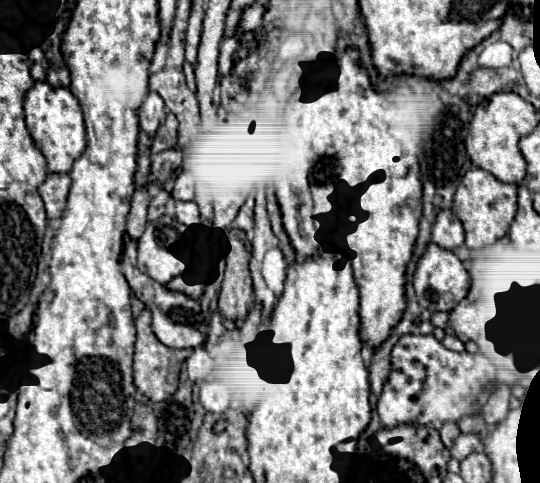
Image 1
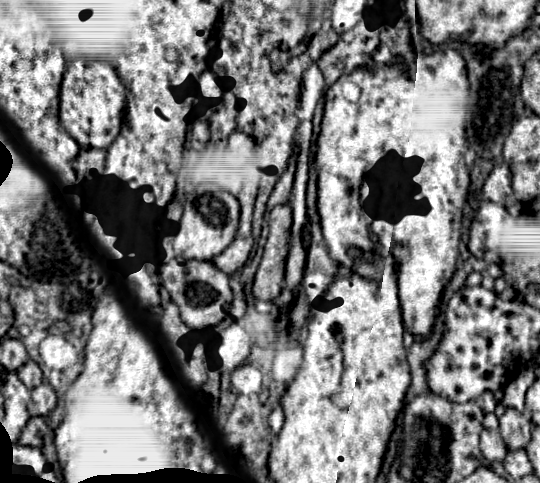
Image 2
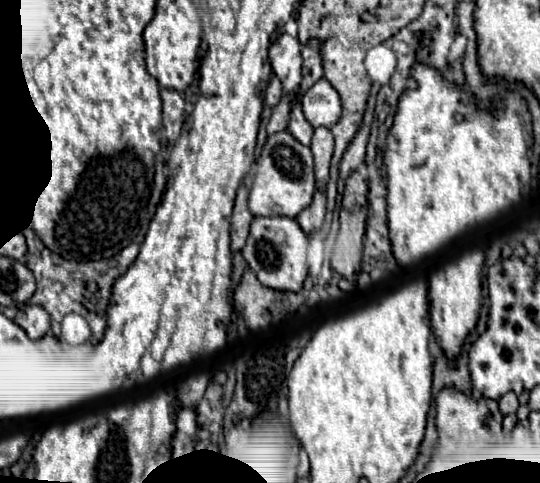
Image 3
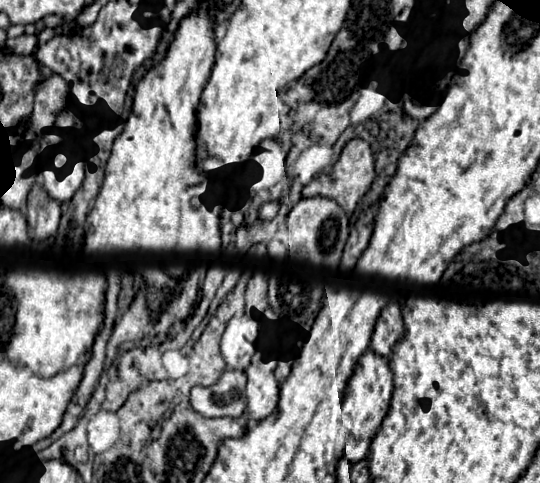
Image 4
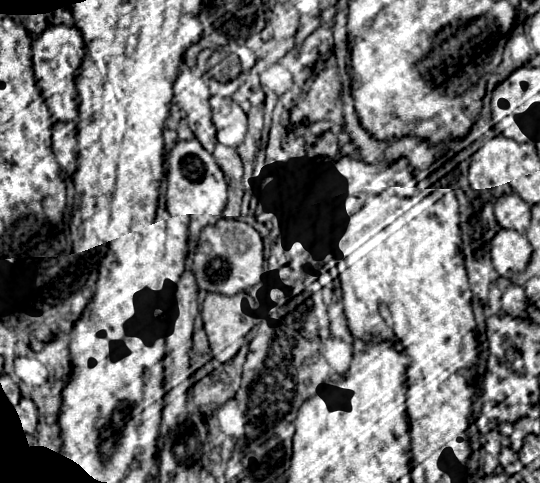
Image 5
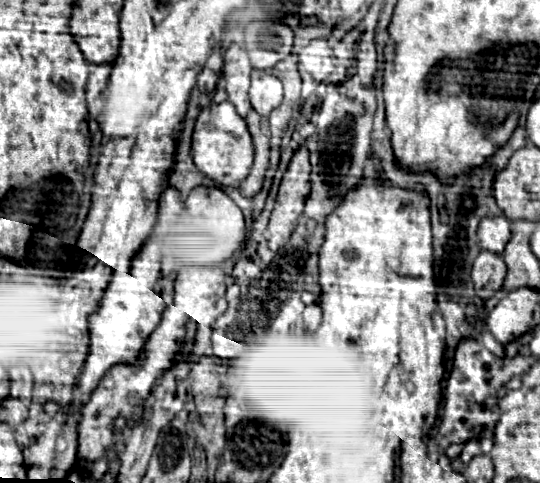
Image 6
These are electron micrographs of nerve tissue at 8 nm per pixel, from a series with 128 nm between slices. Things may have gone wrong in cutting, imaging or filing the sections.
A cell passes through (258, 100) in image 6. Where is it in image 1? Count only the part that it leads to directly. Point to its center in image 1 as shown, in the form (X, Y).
(185, 189)

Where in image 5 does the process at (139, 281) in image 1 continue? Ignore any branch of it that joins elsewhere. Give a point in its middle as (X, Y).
(229, 258)

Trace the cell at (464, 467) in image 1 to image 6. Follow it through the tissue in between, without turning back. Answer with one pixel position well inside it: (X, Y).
(480, 472)

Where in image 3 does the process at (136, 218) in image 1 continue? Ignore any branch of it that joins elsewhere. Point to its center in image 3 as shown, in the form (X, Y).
(242, 218)

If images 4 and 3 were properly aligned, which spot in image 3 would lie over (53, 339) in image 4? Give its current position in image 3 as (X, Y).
(501, 33)

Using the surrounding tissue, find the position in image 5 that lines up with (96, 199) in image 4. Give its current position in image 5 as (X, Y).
(467, 242)

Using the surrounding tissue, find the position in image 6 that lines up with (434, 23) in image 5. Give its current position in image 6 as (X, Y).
(482, 27)

